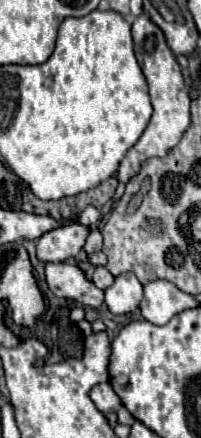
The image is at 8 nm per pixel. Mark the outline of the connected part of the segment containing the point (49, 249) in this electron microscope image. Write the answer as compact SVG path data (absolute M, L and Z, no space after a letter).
M80 222L54 228L36 240L38 258L42 262L64 262L82 250L88 234L90 228Z

